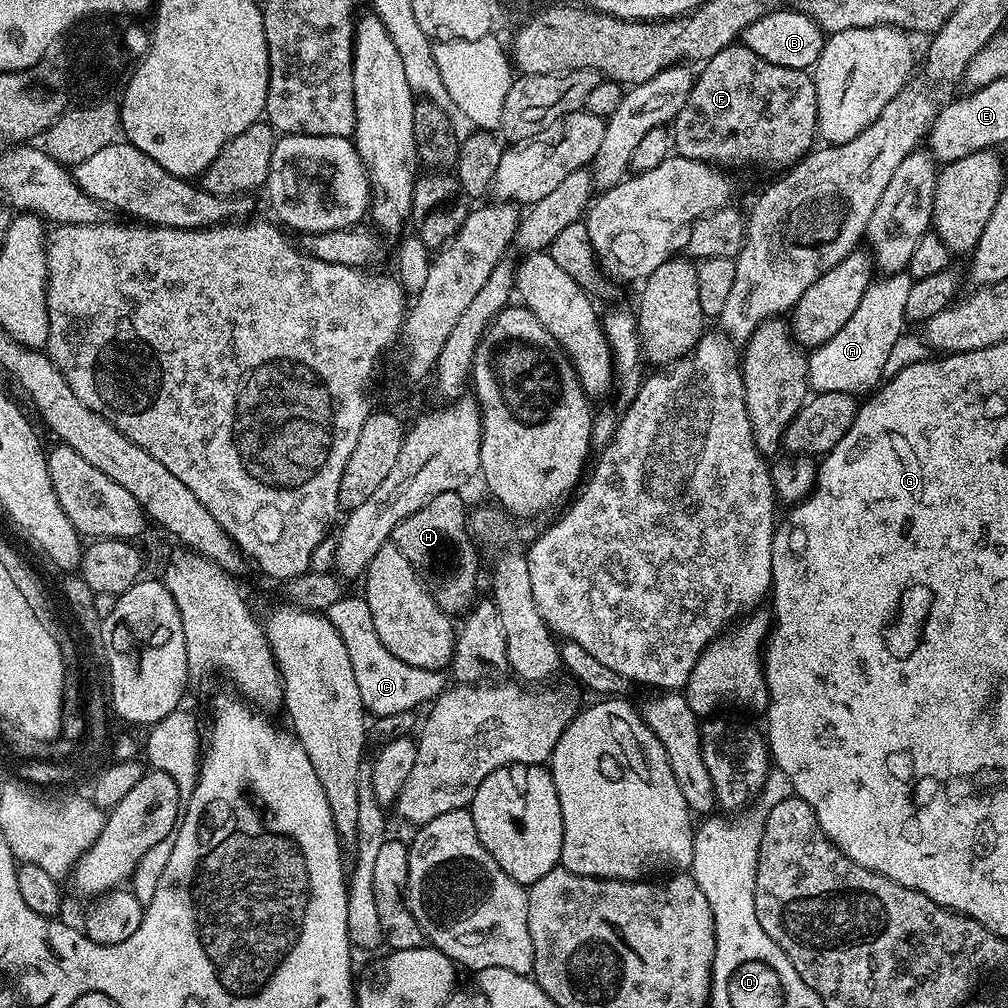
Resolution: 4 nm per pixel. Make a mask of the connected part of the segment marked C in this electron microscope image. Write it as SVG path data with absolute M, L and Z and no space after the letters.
M345 595L325 609L324 614L345 643L359 696L371 715L382 716L419 709L424 702L432 703L447 688L447 675L442 670L422 670L421 667L410 666L386 650L386 646L382 645L381 639L378 638L377 630L374 629L369 604L362 596Z

